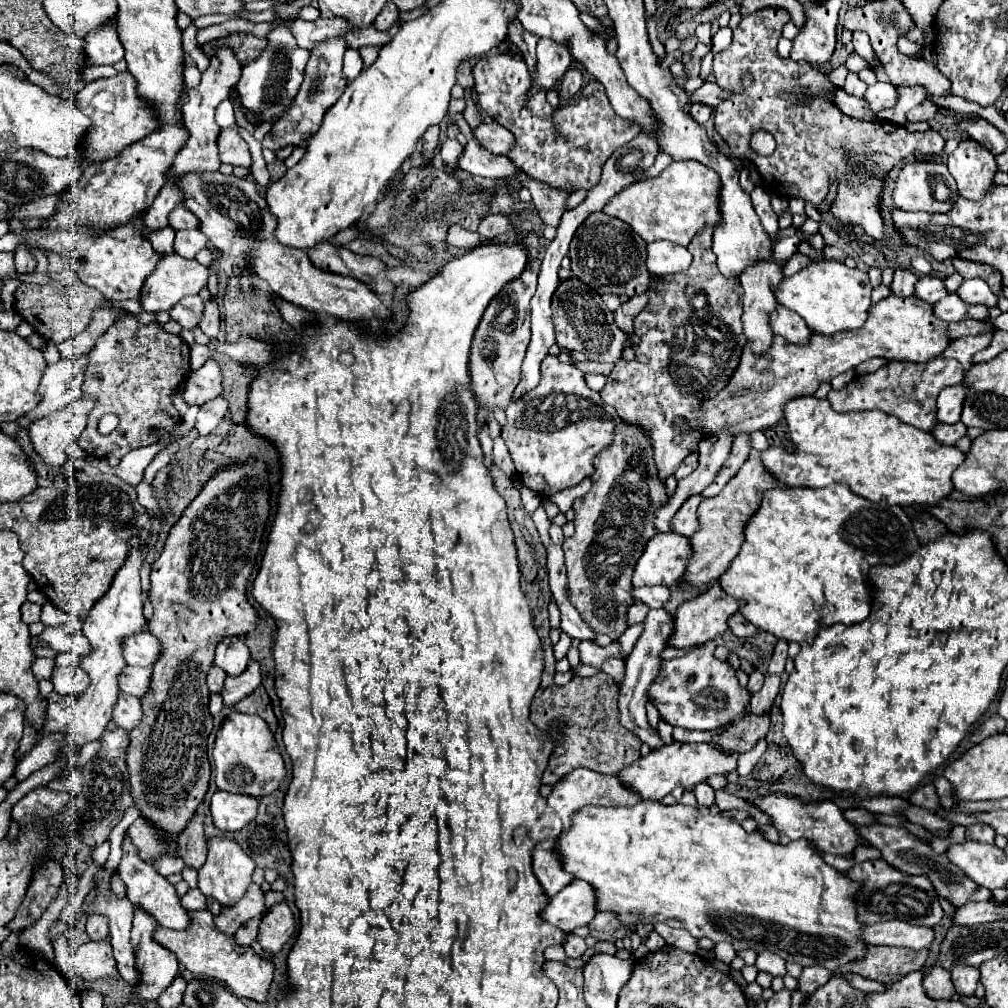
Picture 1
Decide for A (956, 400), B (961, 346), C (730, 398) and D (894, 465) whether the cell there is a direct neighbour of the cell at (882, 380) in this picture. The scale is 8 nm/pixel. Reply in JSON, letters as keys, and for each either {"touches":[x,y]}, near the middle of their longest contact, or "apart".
{"A":{"touches":[938,395]},"B":{"touches":[955,359]},"C":{"touches":[914,361]},"D":{"touches":[878,410]}}

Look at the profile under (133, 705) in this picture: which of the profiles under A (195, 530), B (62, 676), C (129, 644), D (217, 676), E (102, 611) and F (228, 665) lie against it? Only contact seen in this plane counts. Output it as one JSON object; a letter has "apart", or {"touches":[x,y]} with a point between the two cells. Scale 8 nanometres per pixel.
{"A":{"touches":[140,717]},"B":"apart","C":"apart","D":"apart","E":{"touches":[113,704]},"F":"apart"}

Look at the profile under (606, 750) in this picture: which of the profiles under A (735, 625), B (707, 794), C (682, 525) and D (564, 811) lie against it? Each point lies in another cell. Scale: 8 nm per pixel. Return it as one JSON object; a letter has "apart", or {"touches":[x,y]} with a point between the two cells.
{"A":"apart","B":"apart","C":"apart","D":{"touches":[587,769]}}

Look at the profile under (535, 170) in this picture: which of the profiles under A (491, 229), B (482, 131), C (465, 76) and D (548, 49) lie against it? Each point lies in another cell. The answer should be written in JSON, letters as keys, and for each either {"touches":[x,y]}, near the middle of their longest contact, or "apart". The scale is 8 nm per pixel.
{"A":"apart","B":{"touches":[509,131]},"C":{"touches":[473,77]},"D":{"touches":[531,85]}}

